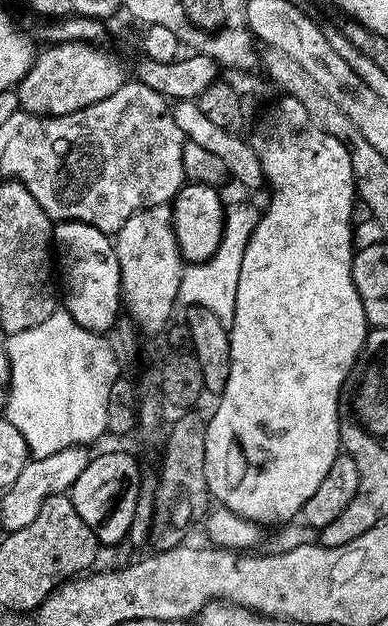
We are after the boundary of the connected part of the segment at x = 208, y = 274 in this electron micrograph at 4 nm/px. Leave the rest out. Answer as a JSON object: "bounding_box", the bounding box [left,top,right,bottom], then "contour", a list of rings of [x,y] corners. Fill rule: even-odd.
{"bounding_box":[179,203,259,328],"contour":[[[247,203],[229,206],[225,212],[223,236],[219,240],[219,248],[206,262],[194,262],[186,265],[181,271],[179,299],[186,307],[202,306],[215,312],[219,324],[226,328],[232,326],[235,316],[235,292],[239,288],[239,268],[243,268],[243,252],[247,252],[247,240],[251,240],[251,232],[255,232],[259,210]]]}

